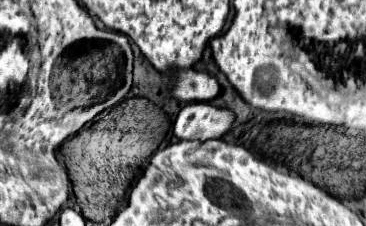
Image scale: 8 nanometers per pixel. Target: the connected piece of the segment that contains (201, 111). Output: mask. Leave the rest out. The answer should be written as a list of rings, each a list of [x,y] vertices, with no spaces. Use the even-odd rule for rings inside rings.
[[[188,103],[180,109],[174,121],[174,135],[178,139],[220,139],[234,123],[234,113],[230,109],[220,109],[210,103]]]

